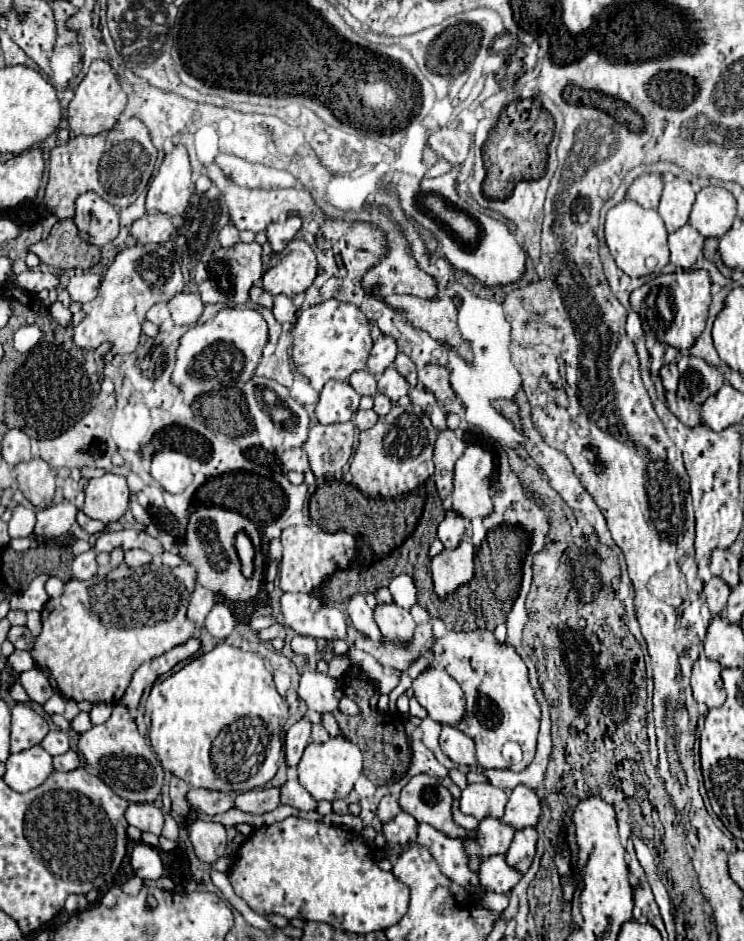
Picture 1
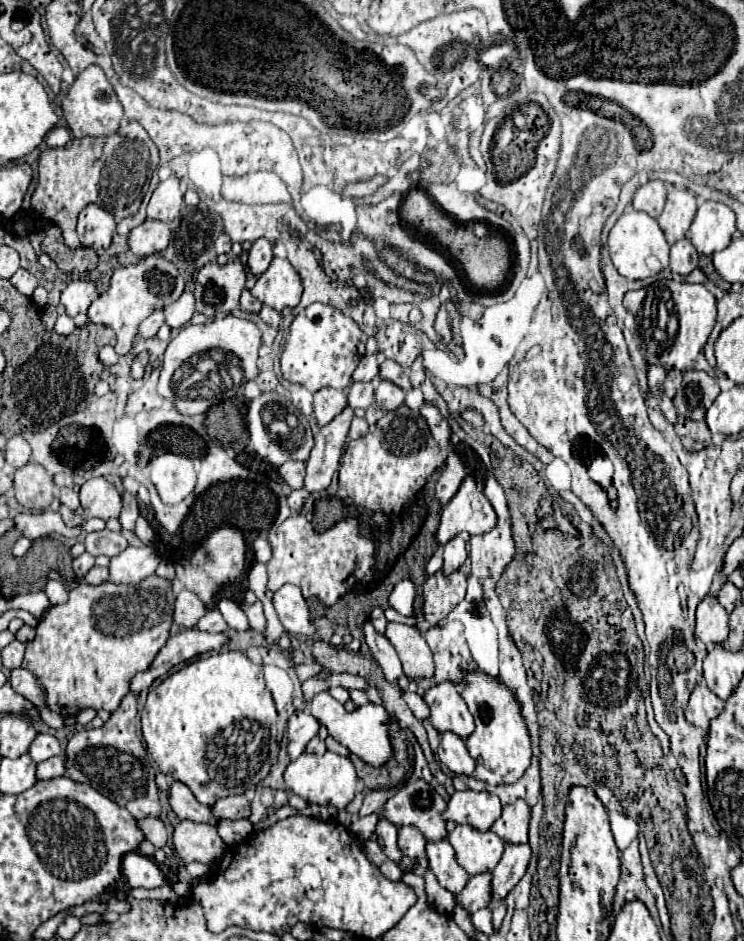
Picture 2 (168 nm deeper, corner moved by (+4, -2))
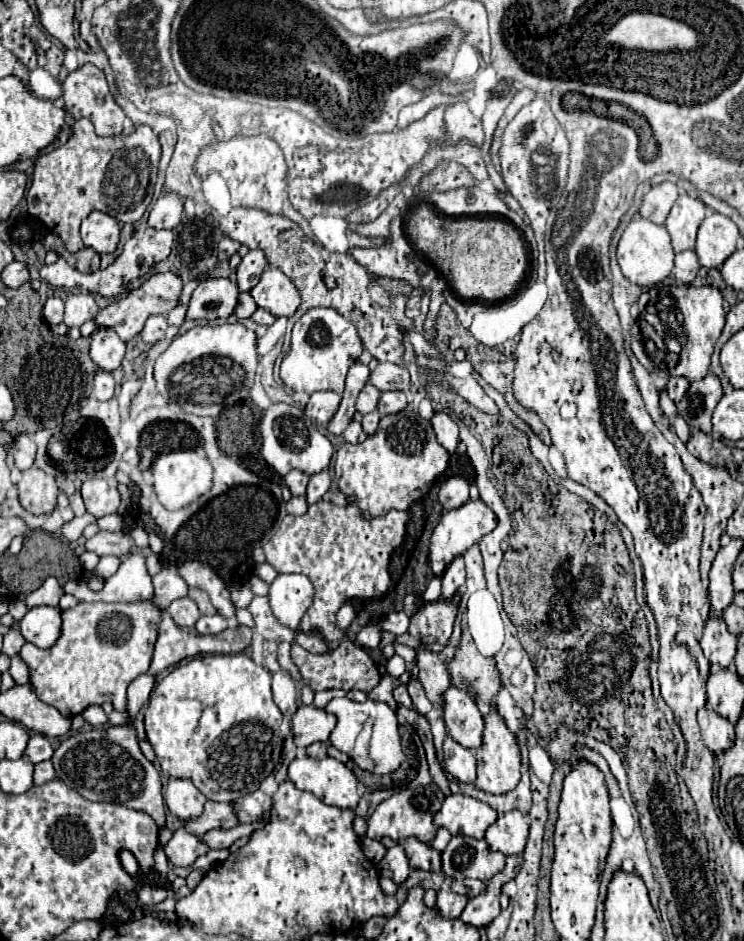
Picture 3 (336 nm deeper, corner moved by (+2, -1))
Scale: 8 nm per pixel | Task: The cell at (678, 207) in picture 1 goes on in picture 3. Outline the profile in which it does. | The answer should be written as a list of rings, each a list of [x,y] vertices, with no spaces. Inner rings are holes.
[[[681,194],[667,216],[667,232],[675,252],[691,250],[695,246],[695,236],[705,218],[705,204],[689,194]]]

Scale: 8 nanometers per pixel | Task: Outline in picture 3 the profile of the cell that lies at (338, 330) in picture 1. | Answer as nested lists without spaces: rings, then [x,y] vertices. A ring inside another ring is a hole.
[[[311,308],[293,326],[291,348],[281,362],[281,380],[289,386],[292,403],[289,405],[304,411],[309,398],[317,390],[343,392],[347,370],[361,356],[363,346],[357,328],[339,316],[333,308]]]

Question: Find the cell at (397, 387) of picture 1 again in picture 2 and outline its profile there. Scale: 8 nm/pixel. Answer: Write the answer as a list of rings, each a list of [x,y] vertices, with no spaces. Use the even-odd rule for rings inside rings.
[[[387,379],[377,381],[375,385],[375,403],[381,405],[383,411],[393,411],[397,407],[401,407],[405,401],[405,391],[397,385],[393,385]]]

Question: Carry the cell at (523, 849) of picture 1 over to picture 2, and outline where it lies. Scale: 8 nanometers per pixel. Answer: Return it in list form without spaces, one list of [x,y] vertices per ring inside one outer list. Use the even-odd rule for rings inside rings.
[[[507,843],[501,861],[493,869],[493,893],[495,899],[505,897],[517,881],[525,875],[527,863],[531,859],[531,847],[527,843]]]

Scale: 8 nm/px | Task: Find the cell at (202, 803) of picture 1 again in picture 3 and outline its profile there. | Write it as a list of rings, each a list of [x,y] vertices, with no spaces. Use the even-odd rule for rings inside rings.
[[[171,778],[165,788],[165,804],[169,806],[171,814],[175,814],[181,820],[195,818],[203,812],[205,796],[195,788],[191,780],[177,780]]]

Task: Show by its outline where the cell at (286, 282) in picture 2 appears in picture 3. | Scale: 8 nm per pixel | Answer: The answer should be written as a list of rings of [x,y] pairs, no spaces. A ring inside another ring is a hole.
[[[267,268],[261,274],[259,284],[251,290],[255,304],[263,310],[269,310],[275,318],[293,316],[301,304],[301,296],[295,284],[279,272],[279,268]]]

